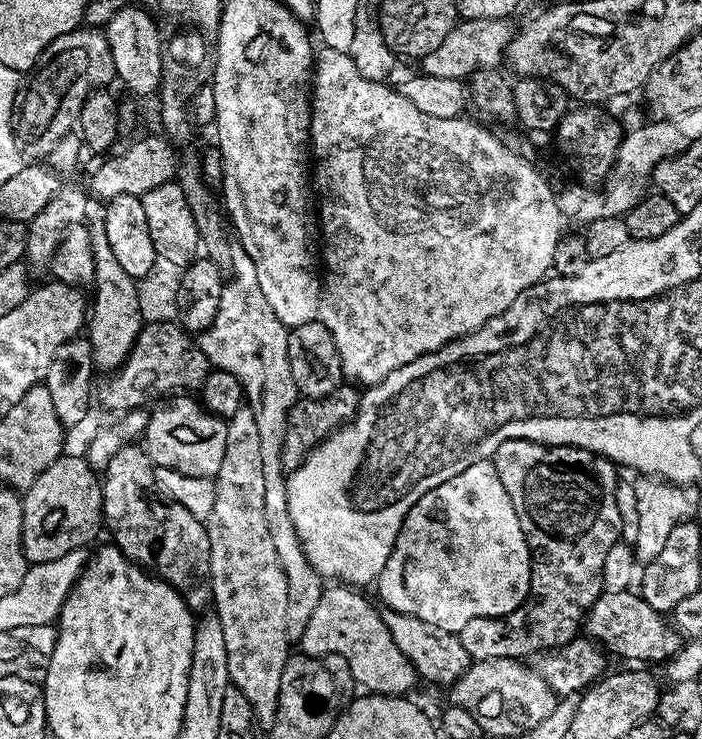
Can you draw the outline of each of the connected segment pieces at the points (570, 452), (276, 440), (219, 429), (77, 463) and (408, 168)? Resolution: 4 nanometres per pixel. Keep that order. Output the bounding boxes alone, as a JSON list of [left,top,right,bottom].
[[458,440,620,661],[198,246,326,642],[142,394,226,478],[22,454,104,565],[310,47,562,386]]

